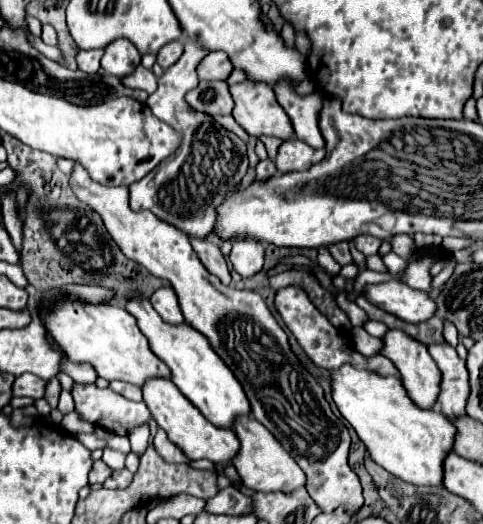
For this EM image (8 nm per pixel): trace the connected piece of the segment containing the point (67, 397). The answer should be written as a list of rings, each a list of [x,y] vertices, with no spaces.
[[[62,390],[59,397],[57,409],[66,415],[74,410],[74,400],[69,391]]]

